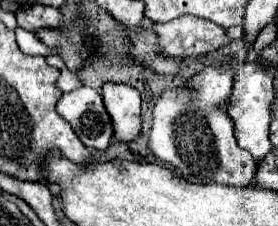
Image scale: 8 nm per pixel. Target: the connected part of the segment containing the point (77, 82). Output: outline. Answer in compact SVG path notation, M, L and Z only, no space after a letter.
M61 68L61 76L59 76L59 88L63 90L63 92L71 92L71 90L75 90L75 88L81 88L81 86L85 86L83 84L83 80L81 80L81 76L77 74L77 72L71 72L69 68Z

